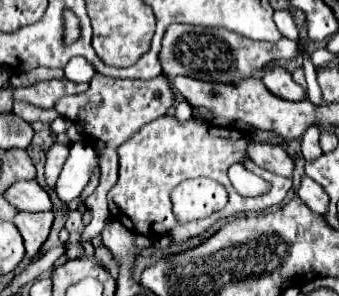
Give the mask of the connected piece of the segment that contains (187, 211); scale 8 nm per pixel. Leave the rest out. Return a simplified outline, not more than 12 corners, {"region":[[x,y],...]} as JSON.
{"region":[[210,178],[184,180],[172,192],[180,222],[224,208],[226,190]]}

